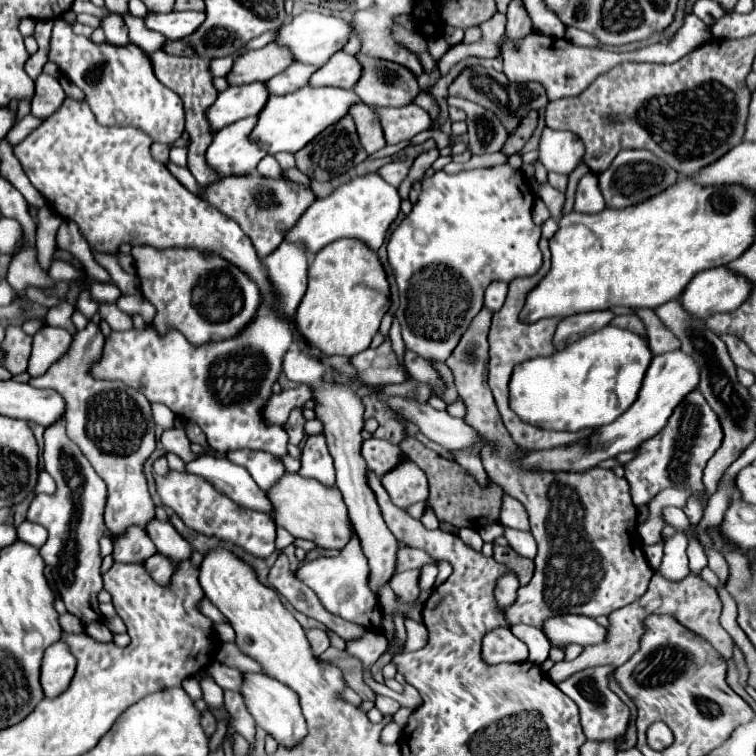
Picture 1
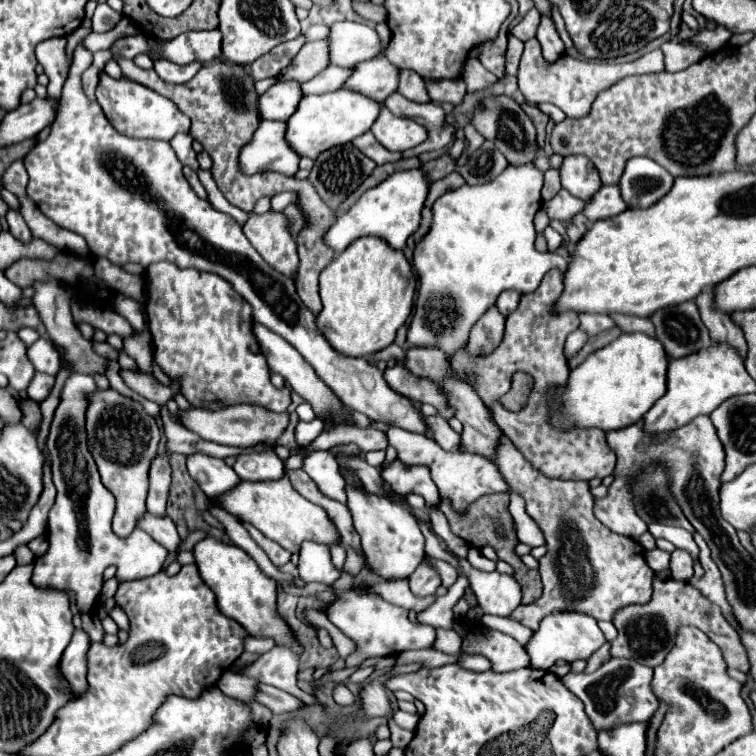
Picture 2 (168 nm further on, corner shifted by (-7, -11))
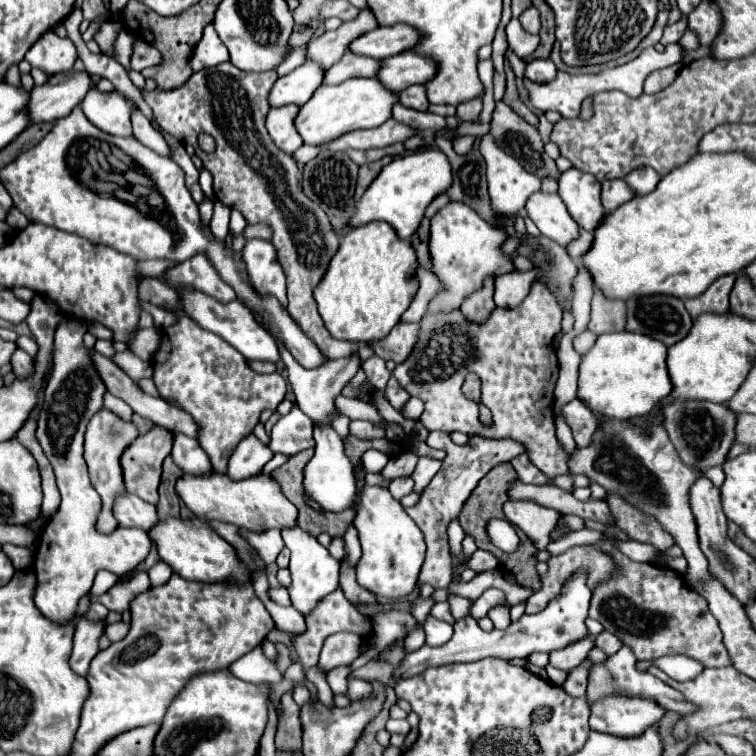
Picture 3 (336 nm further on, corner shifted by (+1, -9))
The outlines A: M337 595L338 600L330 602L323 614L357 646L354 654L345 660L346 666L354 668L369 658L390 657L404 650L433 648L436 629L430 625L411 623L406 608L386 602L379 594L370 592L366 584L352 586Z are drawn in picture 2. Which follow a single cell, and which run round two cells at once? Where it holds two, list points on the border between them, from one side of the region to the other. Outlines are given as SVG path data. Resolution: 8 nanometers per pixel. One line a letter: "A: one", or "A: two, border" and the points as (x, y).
A: one

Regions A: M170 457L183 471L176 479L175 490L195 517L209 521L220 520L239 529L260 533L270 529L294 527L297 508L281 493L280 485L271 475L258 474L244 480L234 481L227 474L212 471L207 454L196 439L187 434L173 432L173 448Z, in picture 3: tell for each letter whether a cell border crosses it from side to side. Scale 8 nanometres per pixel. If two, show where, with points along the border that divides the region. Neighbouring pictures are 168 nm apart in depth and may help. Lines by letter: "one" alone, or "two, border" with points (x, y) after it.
A: two, border (212, 471), (205, 473), (183, 473)

